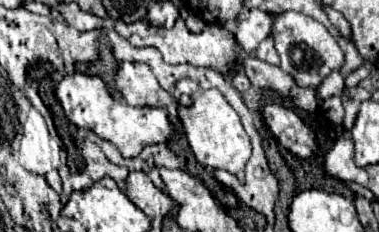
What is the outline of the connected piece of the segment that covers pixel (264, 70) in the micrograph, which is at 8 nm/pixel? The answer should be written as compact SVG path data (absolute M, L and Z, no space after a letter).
M254 55L246 57L246 63L242 63L242 71L248 75L248 79L250 79L252 85L256 85L259 88L272 89L278 95L282 95L284 99L290 97L290 91L296 85L296 81L294 81L292 75L288 75L286 71L282 71L276 65L260 61Z

